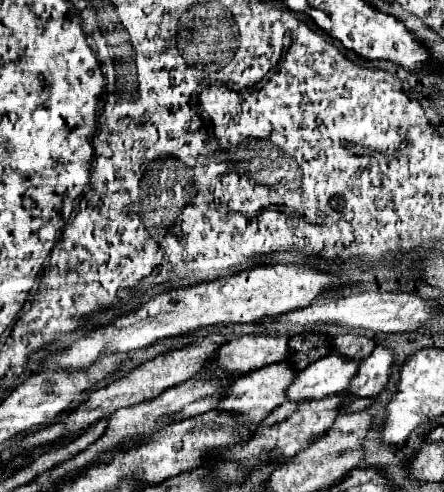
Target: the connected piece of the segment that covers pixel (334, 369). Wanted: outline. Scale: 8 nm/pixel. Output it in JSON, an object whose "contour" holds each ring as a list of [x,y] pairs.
{"contour":[[[330,354],[310,364],[306,370],[298,372],[286,390],[286,398],[292,402],[302,400],[322,400],[332,394],[340,394],[350,384],[354,370],[360,362],[348,362],[348,358],[338,358]]]}

